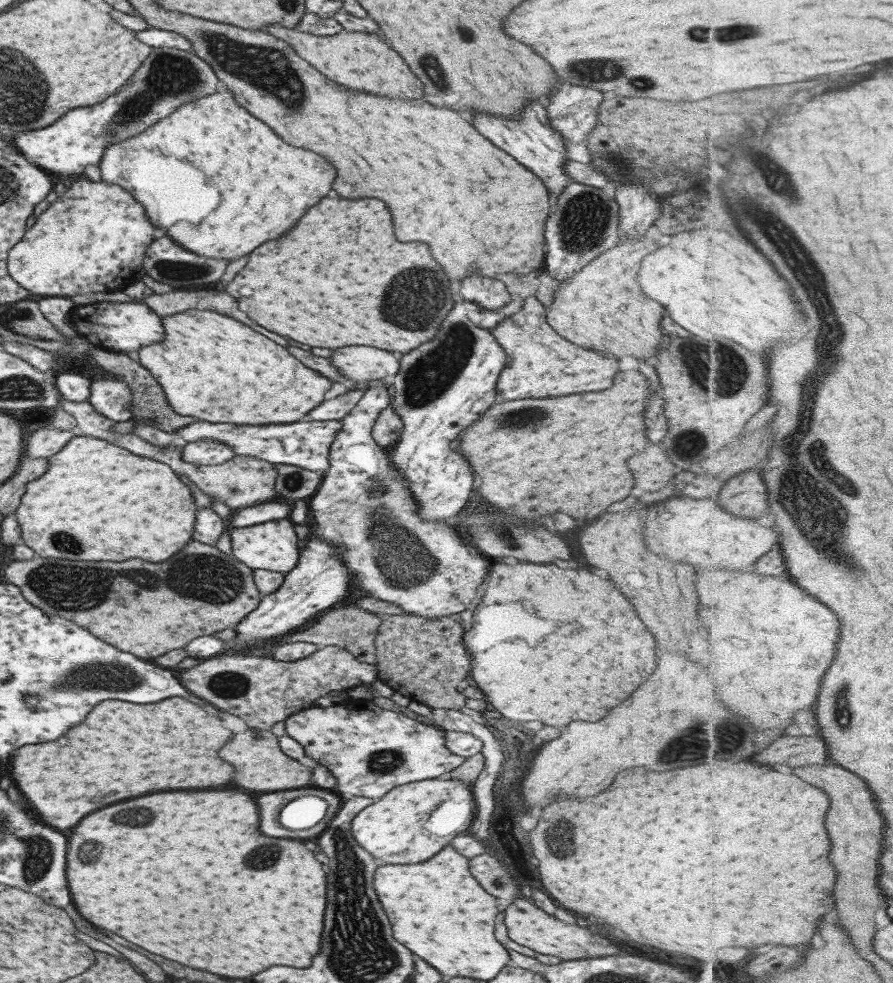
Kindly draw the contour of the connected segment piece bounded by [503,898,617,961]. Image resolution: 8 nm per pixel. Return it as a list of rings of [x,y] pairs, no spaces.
[[[525,898],[511,901],[503,914],[507,936],[513,942],[543,956],[555,956],[565,961],[610,956],[617,952],[617,946],[613,946],[609,940],[601,938],[599,934],[589,930],[579,930],[579,926],[566,925],[559,919],[547,915]]]

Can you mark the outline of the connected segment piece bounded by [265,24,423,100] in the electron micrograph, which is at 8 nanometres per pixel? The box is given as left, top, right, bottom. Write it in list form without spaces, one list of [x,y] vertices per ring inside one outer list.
[[[268,24],[265,31],[271,36],[289,44],[295,54],[308,62],[317,72],[331,82],[337,82],[351,90],[361,90],[367,94],[387,96],[387,98],[421,98],[423,86],[413,76],[413,72],[403,64],[403,60],[391,50],[385,41],[366,32],[342,30],[331,36],[317,36],[295,28],[283,28],[278,24]]]

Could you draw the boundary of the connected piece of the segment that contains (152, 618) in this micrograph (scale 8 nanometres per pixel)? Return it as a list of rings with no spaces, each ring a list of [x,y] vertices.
[[[195,540],[185,544],[175,556],[161,564],[149,564],[143,560],[111,564],[30,558],[12,561],[3,570],[3,578],[7,583],[17,586],[22,597],[45,614],[71,620],[81,628],[87,628],[93,636],[99,636],[99,640],[119,648],[121,652],[131,652],[139,658],[155,658],[163,652],[183,648],[193,638],[209,636],[231,624],[237,624],[260,601],[259,591],[253,582],[252,570],[248,566],[241,564],[231,555],[219,552],[211,545],[201,544]]]

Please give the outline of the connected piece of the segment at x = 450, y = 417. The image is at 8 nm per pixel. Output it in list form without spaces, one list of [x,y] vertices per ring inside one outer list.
[[[458,302],[445,315],[439,332],[429,342],[402,354],[398,360],[398,371],[390,380],[393,398],[391,407],[401,419],[402,429],[397,442],[388,449],[388,457],[418,506],[416,513],[427,522],[445,522],[467,502],[473,486],[471,468],[463,458],[459,458],[457,452],[453,452],[453,448],[457,448],[459,432],[477,420],[479,414],[483,414],[493,404],[493,400],[497,400],[495,380],[498,379],[503,364],[507,364],[503,349],[490,333],[505,318],[505,314],[500,314],[499,308],[487,310],[474,302]]]

